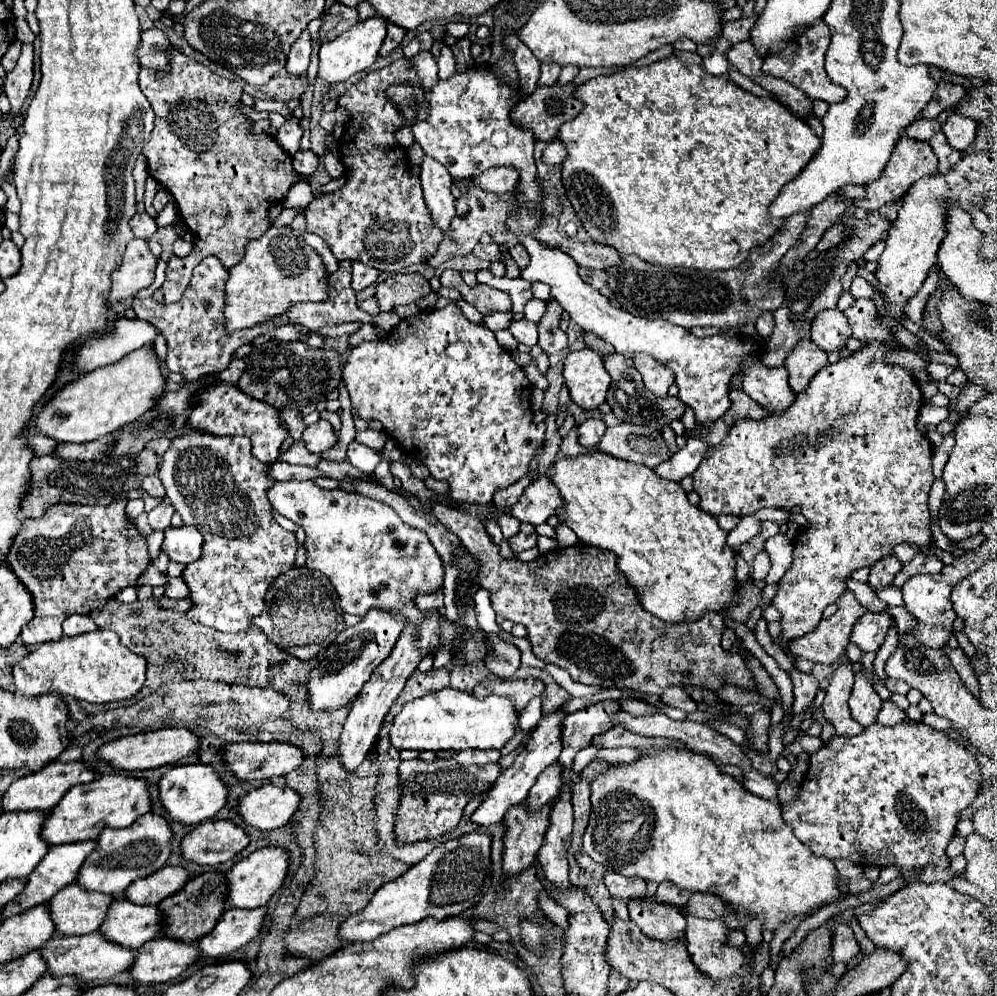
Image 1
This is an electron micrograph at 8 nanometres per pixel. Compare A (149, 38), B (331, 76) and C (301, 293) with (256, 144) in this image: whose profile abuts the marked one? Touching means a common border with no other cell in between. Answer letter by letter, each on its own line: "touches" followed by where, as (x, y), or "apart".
A: touches (157, 68)
B: apart
C: touches (246, 243)

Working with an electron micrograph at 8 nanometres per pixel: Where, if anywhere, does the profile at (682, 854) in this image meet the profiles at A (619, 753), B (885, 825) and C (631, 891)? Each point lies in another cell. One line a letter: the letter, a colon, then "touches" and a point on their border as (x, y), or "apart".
A: touches (630, 761)
B: touches (800, 839)
C: touches (627, 875)

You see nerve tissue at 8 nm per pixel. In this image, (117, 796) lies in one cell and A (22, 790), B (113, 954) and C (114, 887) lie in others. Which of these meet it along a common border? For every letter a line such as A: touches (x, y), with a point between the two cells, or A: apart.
A: touches (67, 791)
B: apart
C: touches (122, 827)

